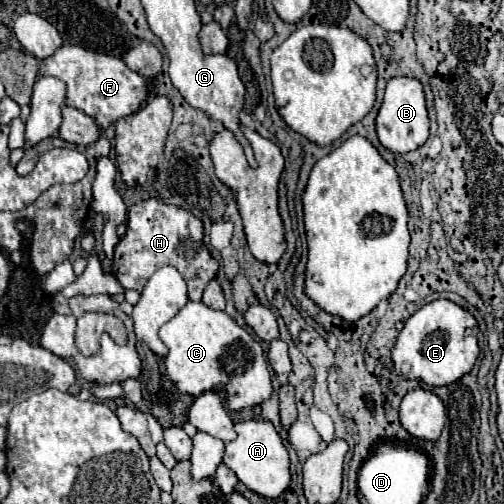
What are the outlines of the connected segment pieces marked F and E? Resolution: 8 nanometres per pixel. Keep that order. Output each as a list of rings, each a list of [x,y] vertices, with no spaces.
[[[61,46],[53,56],[41,62],[39,74],[61,78],[67,84],[67,106],[75,106],[77,110],[89,114],[101,128],[107,128],[111,122],[137,112],[149,92],[147,80],[127,68],[121,58],[97,54],[81,46]]]
[[[437,298],[423,308],[419,308],[403,326],[401,334],[397,336],[397,344],[391,352],[395,370],[411,380],[417,378],[429,386],[443,386],[453,384],[463,374],[467,374],[479,356],[479,322],[471,312],[461,308],[459,304]]]

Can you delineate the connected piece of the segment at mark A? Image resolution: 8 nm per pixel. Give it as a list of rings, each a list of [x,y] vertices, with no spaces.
[[[247,420],[235,424],[237,438],[225,444],[223,462],[237,474],[237,478],[253,492],[265,498],[281,496],[291,484],[289,472],[289,452],[269,420]]]

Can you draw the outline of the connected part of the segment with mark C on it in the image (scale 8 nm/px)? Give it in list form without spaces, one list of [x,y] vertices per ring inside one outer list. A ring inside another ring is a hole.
[[[187,302],[185,308],[161,326],[159,338],[169,348],[165,370],[179,392],[195,398],[209,390],[221,392],[229,410],[251,408],[269,400],[273,384],[263,342],[241,328],[227,312],[213,310],[203,302]]]

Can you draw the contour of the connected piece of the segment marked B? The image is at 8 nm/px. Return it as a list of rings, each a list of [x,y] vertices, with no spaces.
[[[397,76],[387,82],[385,98],[377,114],[377,136],[379,142],[391,152],[411,152],[417,150],[429,138],[429,116],[423,84],[411,76]]]

